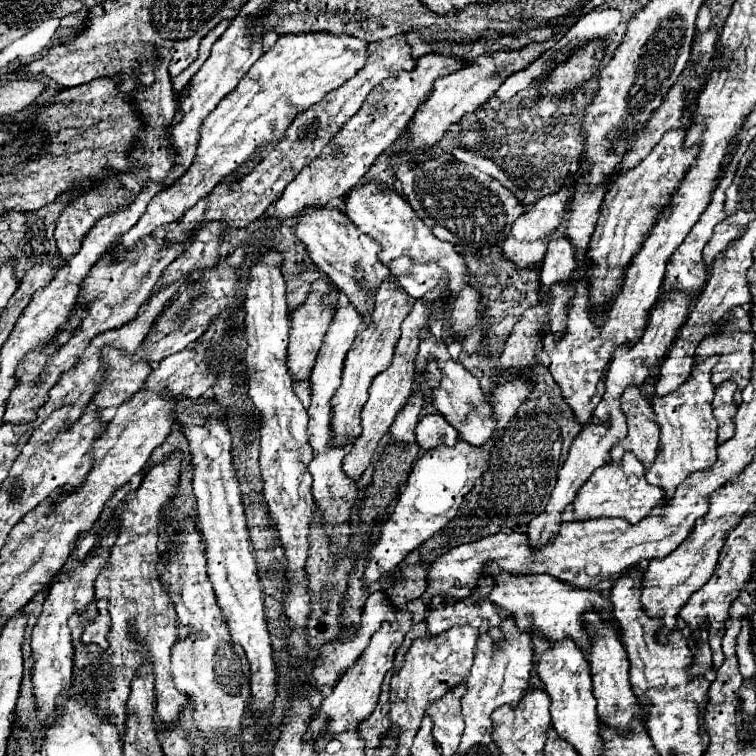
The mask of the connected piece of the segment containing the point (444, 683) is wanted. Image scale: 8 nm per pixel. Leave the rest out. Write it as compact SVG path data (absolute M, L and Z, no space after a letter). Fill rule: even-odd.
M466 625L466 627L452 627L450 631L444 631L442 635L436 635L434 639L426 637L426 639L416 639L412 643L412 647L408 649L408 653L404 657L402 667L392 675L392 681L390 681L390 713L388 713L390 729L388 729L388 733L392 733L392 727L418 731L420 721L422 721L428 705L442 699L446 695L446 691L452 691L456 685L466 681L466 677L470 675L472 653L474 653L476 641L478 641L478 629Z

